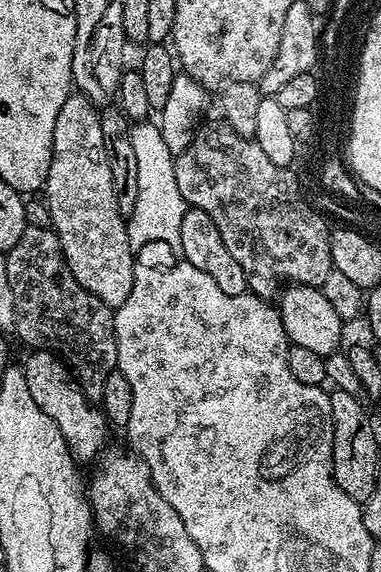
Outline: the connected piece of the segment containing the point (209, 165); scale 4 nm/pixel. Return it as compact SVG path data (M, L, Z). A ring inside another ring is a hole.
M223 122L208 123L201 123L190 146L175 157L174 178L178 178L185 205L210 214L218 234L222 234L222 242L226 242L226 250L242 266L251 295L272 298L285 286L297 284L320 288L326 282L326 274L333 270L328 220L303 200L301 185L280 166L274 166L255 139L240 136Z

